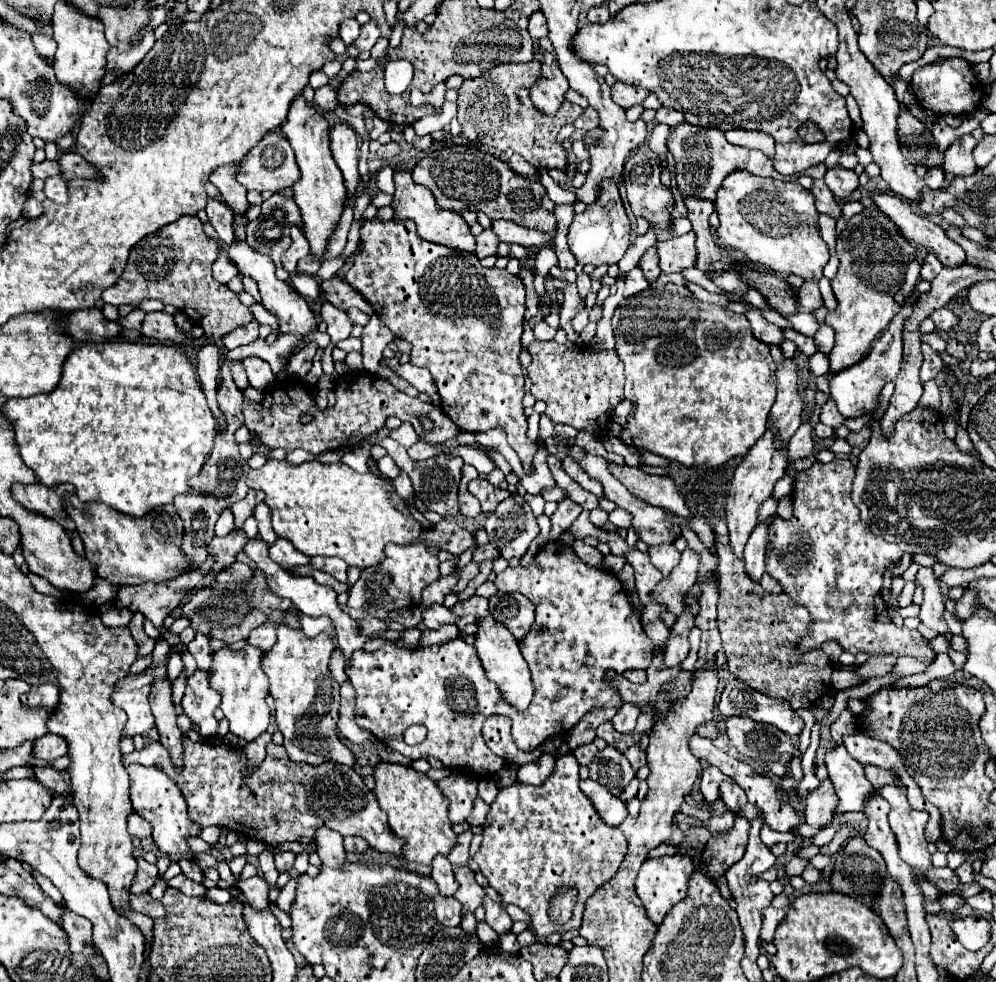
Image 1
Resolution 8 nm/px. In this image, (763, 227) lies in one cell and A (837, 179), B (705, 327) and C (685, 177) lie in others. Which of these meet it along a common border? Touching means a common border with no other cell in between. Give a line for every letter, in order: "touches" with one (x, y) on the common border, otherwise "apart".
A: apart
B: apart
C: touches (735, 171)

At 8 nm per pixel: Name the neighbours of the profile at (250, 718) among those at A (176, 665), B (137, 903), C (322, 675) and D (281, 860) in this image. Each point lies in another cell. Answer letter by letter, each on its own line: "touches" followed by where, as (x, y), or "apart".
A: apart
B: apart
C: touches (264, 672)
D: apart

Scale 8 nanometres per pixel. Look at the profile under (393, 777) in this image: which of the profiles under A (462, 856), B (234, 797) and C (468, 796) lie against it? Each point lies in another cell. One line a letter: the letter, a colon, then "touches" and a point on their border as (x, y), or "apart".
A: touches (454, 845)
B: touches (389, 825)
C: touches (447, 800)

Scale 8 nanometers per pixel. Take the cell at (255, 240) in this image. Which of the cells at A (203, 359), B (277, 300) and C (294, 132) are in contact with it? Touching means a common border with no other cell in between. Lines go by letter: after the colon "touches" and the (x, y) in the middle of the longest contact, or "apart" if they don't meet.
A: apart
B: touches (270, 259)
C: touches (299, 210)

